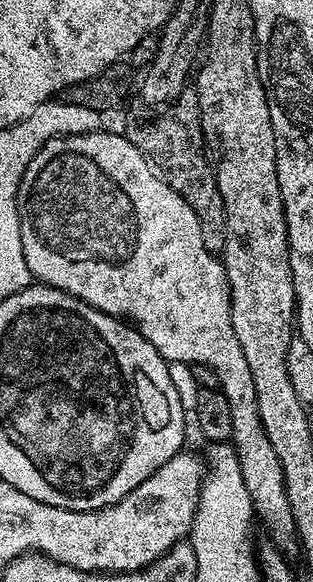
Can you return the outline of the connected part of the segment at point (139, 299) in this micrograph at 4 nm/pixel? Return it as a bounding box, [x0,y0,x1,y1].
[19,133,296,555]

